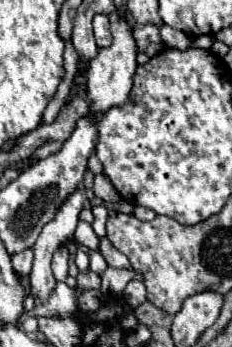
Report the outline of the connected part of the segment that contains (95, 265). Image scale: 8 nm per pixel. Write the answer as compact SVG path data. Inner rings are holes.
M78 246L78 248L90 254L90 270L92 270L92 272L96 272L98 276L102 276L104 270L106 270L106 266L108 266L108 264L106 264L106 260L102 258L102 254L100 254L100 252L96 252L96 250L84 248L84 246Z

